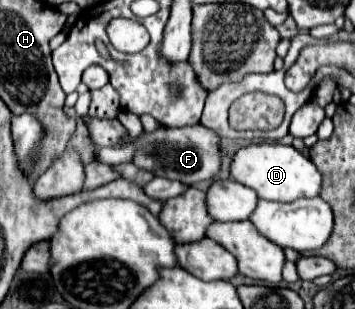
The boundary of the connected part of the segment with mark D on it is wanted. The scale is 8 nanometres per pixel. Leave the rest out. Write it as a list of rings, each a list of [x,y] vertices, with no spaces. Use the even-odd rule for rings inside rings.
[[[253,143],[247,147],[241,147],[229,165],[231,179],[237,183],[243,183],[245,187],[253,189],[259,199],[267,201],[295,201],[301,197],[315,197],[321,189],[321,173],[313,165],[311,159],[303,157],[295,147],[291,145],[279,145],[279,143]]]

